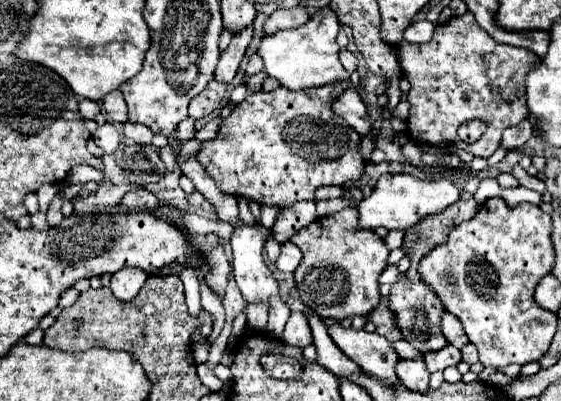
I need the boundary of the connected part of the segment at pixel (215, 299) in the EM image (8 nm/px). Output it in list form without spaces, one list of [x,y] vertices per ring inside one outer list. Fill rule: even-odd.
[[[202,283],[200,285],[200,295],[202,295],[202,307],[208,311],[208,313],[214,313],[214,329],[212,333],[208,335],[210,341],[214,341],[218,337],[218,333],[222,331],[222,325],[224,325],[224,307],[222,307],[222,301],[220,297],[206,285]]]

